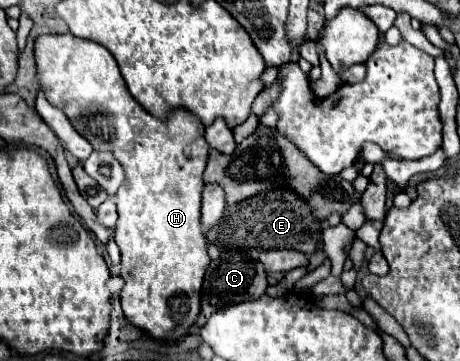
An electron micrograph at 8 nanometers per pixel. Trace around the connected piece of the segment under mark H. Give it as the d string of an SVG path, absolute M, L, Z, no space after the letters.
M72 34L38 36L34 52L38 84L42 86L48 102L66 112L76 132L84 134L84 138L92 142L94 150L112 152L124 168L126 178L116 192L118 224L114 240L122 254L120 276L124 280L124 288L120 292L120 302L126 318L134 326L150 332L154 338L166 338L172 342L184 338L200 312L200 288L210 264L210 256L206 252L208 240L200 226L204 188L202 174L210 152L210 146L204 140L204 124L184 108L170 110L168 120L148 114L128 92L114 56L94 40L80 40Z

